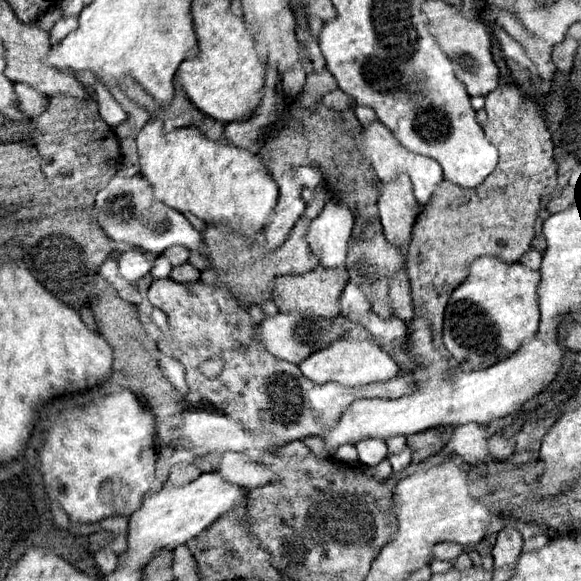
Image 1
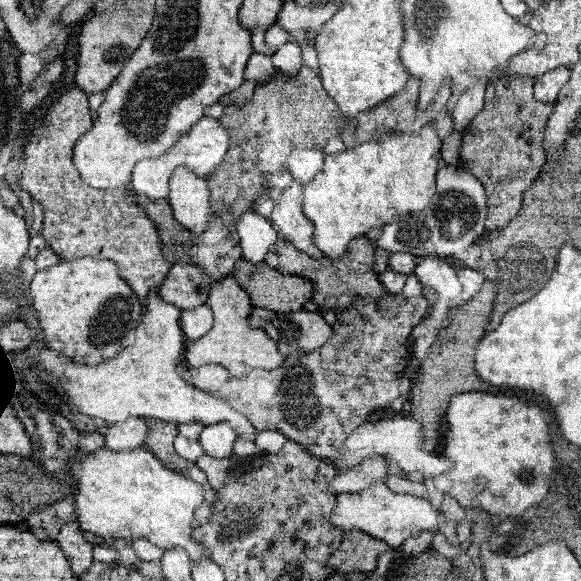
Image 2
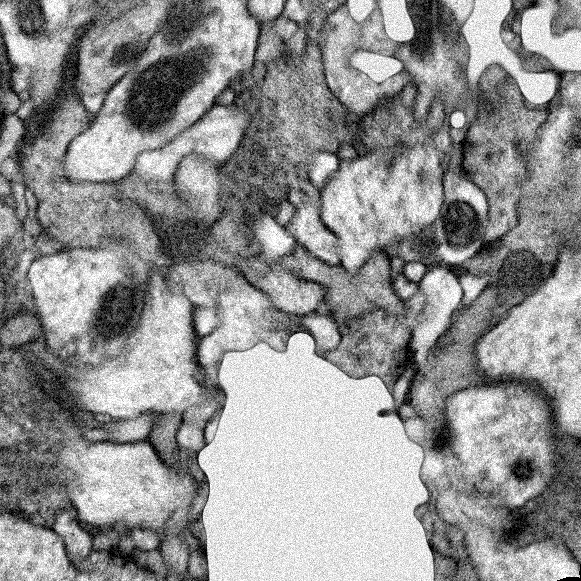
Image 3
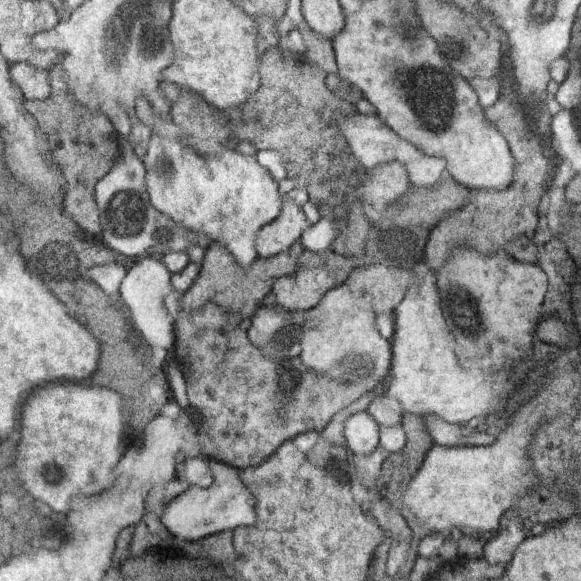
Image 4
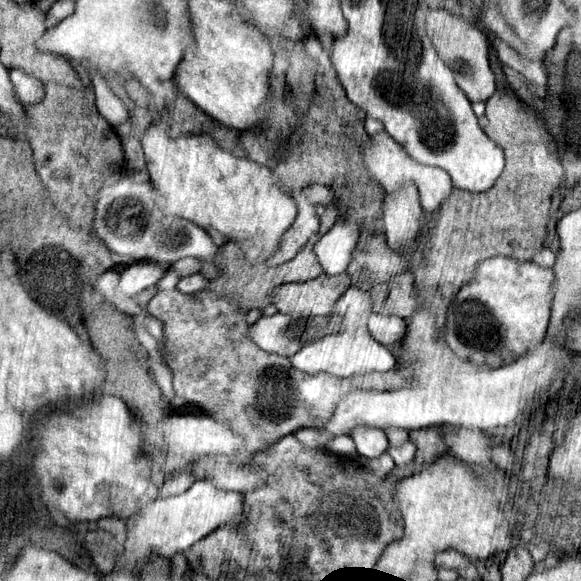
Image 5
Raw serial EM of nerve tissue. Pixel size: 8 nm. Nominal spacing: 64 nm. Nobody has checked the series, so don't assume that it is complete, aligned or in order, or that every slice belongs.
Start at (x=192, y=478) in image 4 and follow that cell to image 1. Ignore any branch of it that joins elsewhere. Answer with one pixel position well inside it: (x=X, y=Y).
(x=235, y=468)

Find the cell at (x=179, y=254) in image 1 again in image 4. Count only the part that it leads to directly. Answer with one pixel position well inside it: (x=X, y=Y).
(x=174, y=262)

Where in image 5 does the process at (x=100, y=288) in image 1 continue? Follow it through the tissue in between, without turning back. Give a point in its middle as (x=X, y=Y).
(x=118, y=337)

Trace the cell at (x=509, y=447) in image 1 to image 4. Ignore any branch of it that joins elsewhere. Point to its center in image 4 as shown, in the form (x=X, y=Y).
(x=483, y=439)

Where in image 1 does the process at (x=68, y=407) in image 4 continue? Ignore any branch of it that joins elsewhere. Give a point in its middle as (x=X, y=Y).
(x=106, y=463)

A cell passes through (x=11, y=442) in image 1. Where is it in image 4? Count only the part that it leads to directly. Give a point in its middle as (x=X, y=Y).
(x=1, y=333)

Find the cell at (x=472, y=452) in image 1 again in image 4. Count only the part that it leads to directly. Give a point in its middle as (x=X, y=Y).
(x=441, y=433)

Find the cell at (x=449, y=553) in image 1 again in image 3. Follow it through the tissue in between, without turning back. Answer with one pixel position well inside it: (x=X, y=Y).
(x=145, y=541)

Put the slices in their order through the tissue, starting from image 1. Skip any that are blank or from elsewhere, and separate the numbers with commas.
1, 5, 2, 3, 4

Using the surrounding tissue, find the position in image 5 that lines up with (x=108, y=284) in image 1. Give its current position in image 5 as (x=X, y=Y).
(x=106, y=298)

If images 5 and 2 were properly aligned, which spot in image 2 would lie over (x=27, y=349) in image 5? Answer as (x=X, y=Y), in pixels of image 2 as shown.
(x=541, y=346)

